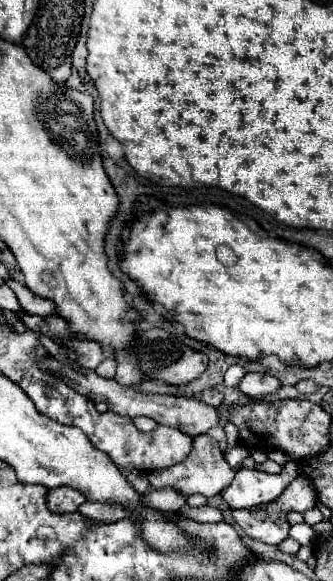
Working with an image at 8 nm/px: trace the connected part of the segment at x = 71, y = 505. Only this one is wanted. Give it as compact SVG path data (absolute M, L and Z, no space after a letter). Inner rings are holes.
M59 487L47 493L47 507L53 513L73 513L81 503L85 503L85 497L71 487Z

